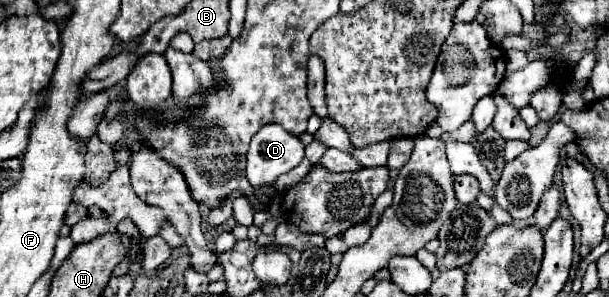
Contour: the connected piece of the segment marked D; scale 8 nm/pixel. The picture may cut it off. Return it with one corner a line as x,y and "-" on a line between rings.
277,124
263,126
251,140
245,176
253,188
273,184
281,174
295,168
305,156
301,140

